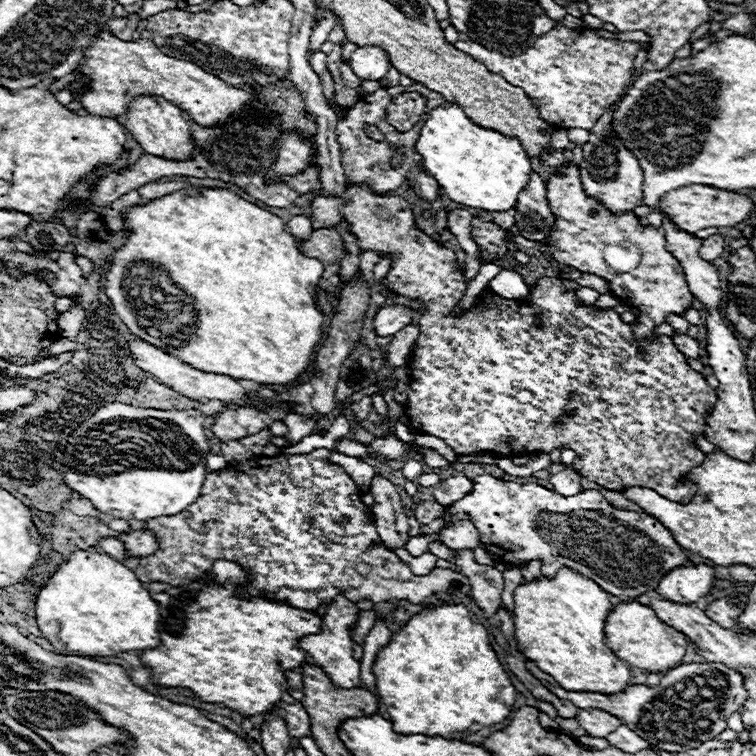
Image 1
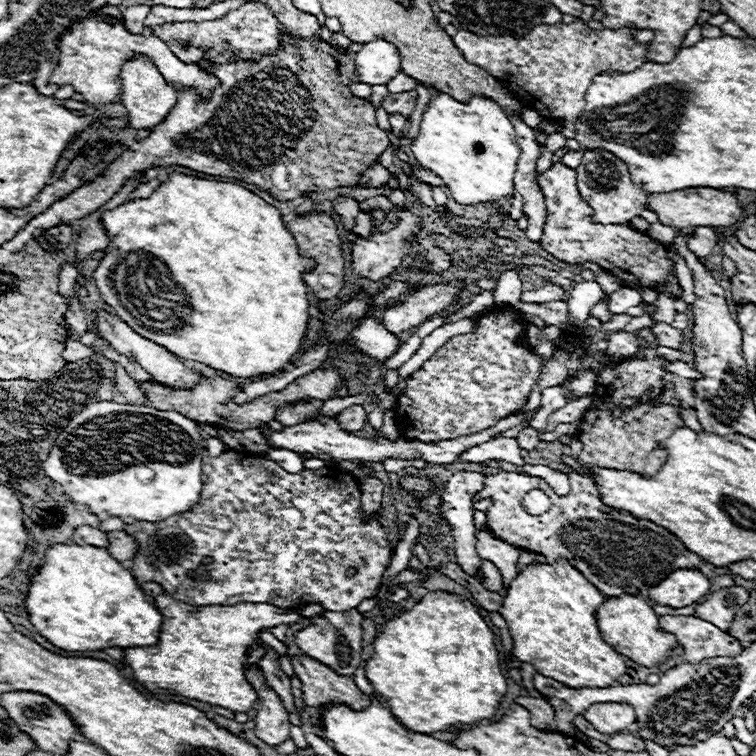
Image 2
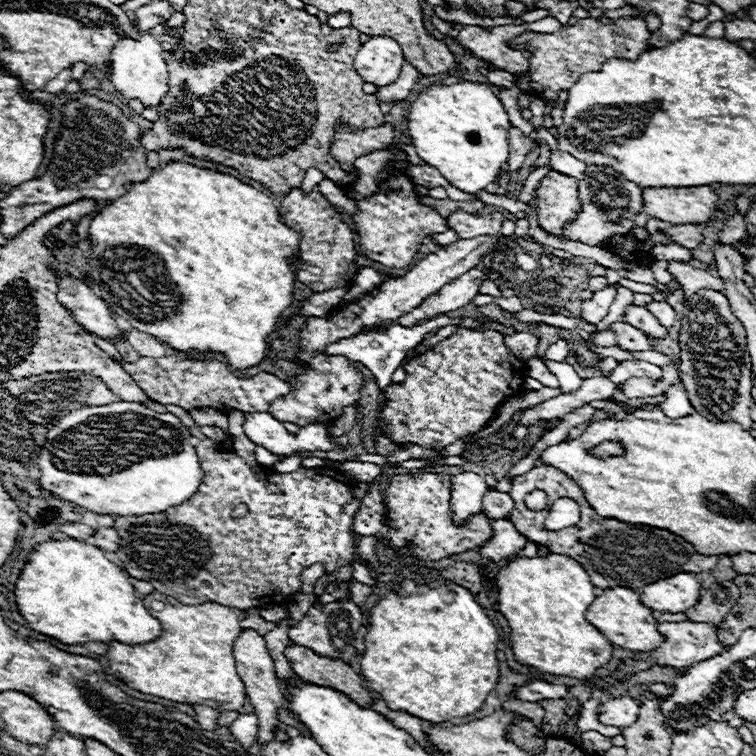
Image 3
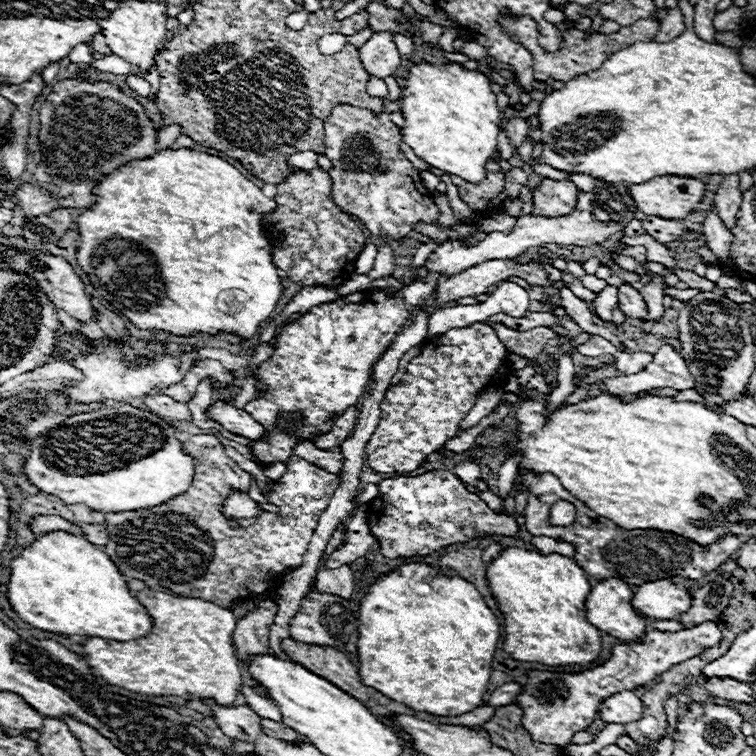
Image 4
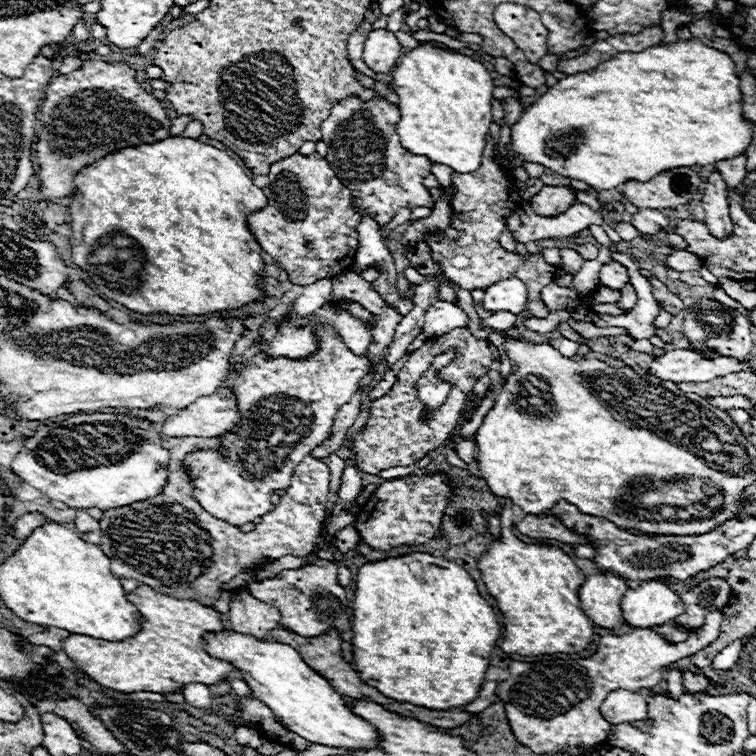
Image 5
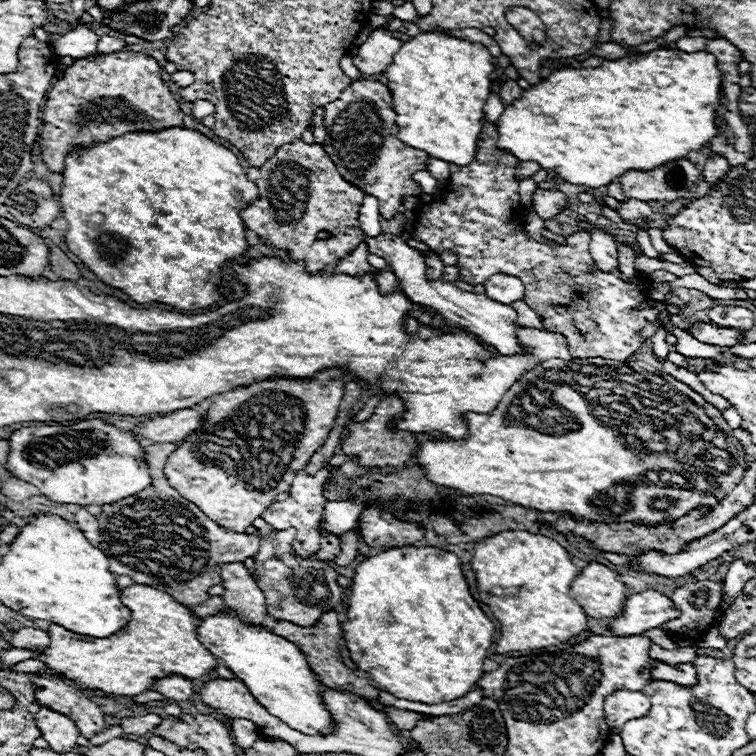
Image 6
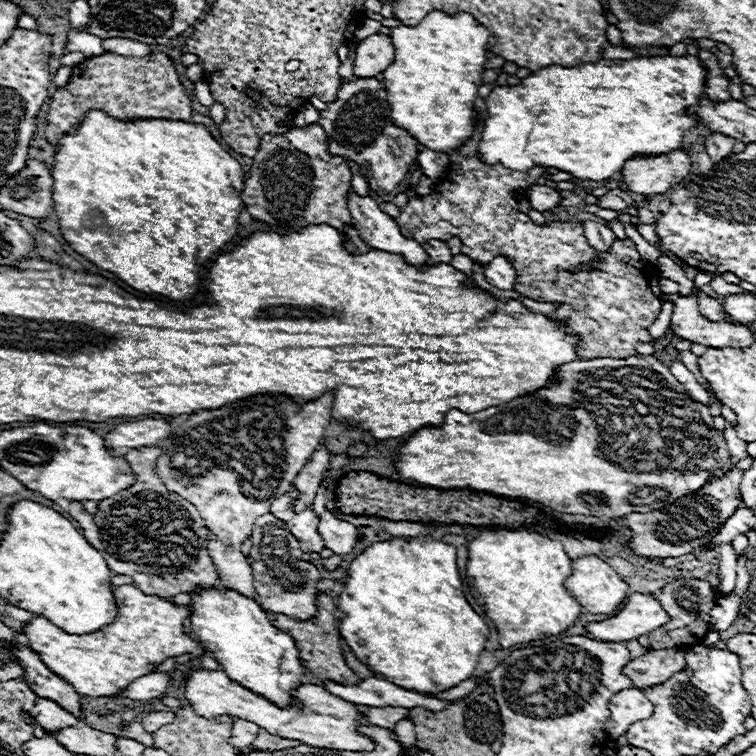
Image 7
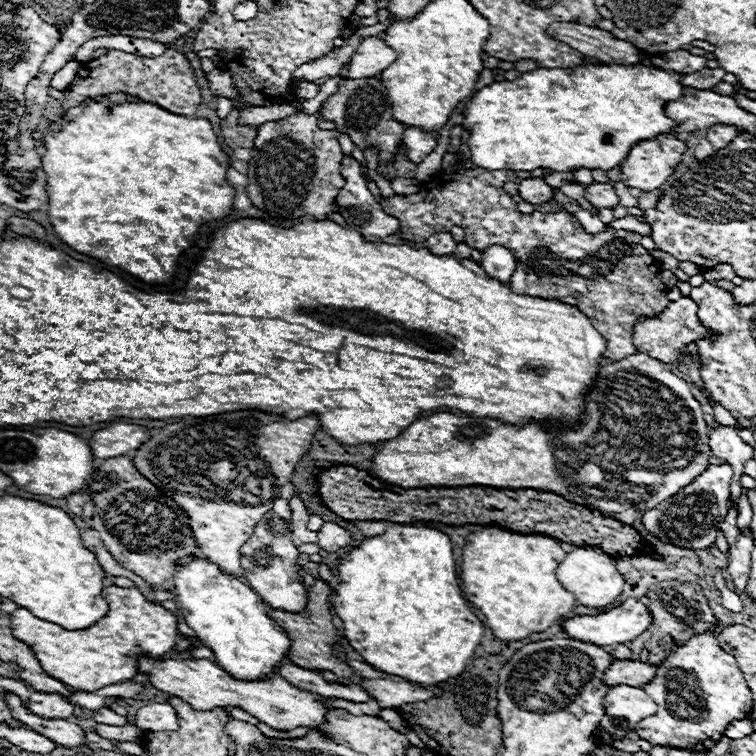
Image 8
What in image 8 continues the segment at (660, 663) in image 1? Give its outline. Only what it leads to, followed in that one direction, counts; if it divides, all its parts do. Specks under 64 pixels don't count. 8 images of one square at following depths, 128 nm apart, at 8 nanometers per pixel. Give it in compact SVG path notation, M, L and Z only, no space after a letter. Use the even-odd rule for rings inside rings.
M576 546L572 552L568 552L566 558L558 564L556 576L560 584L564 584L564 588L568 588L568 592L576 596L578 604L592 606L592 608L600 608L614 602L620 596L624 586L624 578L616 570L616 564L612 562L612 558L592 546Z

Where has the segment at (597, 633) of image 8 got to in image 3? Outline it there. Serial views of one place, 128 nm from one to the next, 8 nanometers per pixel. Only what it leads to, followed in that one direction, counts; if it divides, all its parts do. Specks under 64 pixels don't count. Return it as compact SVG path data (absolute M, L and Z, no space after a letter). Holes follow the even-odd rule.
M680 572L672 578L646 584L640 594L644 606L648 606L650 610L670 614L686 612L688 608L692 608L692 604L696 604L698 598L700 598L700 582L690 572Z

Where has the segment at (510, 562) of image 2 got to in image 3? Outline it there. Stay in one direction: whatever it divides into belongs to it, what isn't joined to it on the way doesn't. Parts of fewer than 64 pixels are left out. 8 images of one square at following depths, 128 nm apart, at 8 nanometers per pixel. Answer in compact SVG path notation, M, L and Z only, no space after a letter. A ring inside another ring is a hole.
M496 520L494 524L496 532L492 540L488 540L484 546L480 546L480 554L492 562L504 562L518 556L518 550L524 548L526 540L516 530L516 526L510 520Z

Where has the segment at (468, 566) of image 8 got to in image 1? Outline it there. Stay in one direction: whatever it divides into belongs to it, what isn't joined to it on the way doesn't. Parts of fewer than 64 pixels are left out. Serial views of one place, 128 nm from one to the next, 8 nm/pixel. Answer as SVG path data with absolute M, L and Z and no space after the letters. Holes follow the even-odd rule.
M560 568L554 578L538 576L532 582L522 582L514 590L514 638L518 652L522 652L528 660L532 660L542 672L550 674L562 688L574 692L600 692L600 694L616 694L630 686L630 668L624 660L620 660L606 644L604 644L604 622L610 612L610 594L598 588L592 580L582 574Z

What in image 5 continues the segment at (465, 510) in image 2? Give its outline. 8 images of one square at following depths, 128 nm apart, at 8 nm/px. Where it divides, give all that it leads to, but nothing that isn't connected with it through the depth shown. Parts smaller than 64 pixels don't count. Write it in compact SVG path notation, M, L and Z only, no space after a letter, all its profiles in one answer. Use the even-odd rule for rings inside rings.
M458 438L458 444L456 444L456 452L458 456L466 462L466 464L472 464L474 462L474 440L472 438Z

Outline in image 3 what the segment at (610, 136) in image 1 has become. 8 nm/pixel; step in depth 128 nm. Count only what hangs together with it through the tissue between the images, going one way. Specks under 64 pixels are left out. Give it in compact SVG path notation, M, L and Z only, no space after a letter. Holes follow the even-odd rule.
M588 166L586 176L578 182L578 198L582 204L582 210L578 212L578 218L564 226L564 236L574 242L582 242L588 246L598 246L606 242L614 234L628 234L634 228L636 214L642 212L642 190L638 184L632 184L630 180L624 180L624 176L612 172L608 166Z

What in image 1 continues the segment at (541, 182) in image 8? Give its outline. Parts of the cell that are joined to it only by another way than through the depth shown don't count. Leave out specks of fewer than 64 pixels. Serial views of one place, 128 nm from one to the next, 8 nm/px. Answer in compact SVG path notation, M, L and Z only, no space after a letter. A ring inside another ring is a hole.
M562 164L560 172L548 178L546 194L548 194L548 206L556 218L546 242L550 256L562 264L572 266L574 270L602 276L604 280L610 282L610 292L614 296L618 296L628 306L642 310L642 314L632 324L636 338L646 340L648 336L654 336L654 328L666 322L668 314L682 314L686 308L692 306L694 294L686 284L680 262L666 250L664 232L652 226L642 226L634 212L612 216L608 208L596 204L596 200L592 200L590 196L584 196L584 188L580 184L580 172L576 164ZM622 242L630 242L638 250L642 250L640 264L626 274L614 272L604 262L604 254L602 254L608 244L622 244Z

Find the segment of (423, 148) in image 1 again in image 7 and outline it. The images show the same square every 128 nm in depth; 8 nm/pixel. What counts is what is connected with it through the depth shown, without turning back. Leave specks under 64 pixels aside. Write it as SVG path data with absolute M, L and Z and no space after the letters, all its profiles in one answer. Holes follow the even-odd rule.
M432 10L418 26L390 28L390 38L396 58L386 68L386 72L382 72L382 82L388 92L392 122L432 150L440 150L446 154L458 150L468 138L472 138L474 100L478 96L478 86L482 84L482 66L486 62L484 48L490 40L490 32L486 30L486 26L478 24L468 12L446 14L442 10Z

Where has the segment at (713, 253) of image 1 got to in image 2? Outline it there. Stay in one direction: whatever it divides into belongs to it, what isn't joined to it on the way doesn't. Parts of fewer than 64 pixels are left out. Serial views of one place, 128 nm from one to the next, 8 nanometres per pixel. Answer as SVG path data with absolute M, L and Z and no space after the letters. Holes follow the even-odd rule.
M694 228L692 234L686 236L688 238L688 248L698 256L698 258L704 258L712 252L714 244L718 242L718 236L712 228Z

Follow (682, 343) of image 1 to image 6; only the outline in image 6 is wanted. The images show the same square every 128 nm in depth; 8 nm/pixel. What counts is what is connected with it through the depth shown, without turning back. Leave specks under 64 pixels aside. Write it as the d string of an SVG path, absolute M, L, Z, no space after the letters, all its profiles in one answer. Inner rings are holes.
M594 230L590 234L590 252L600 270L612 270L618 266L618 252L614 236L604 230Z

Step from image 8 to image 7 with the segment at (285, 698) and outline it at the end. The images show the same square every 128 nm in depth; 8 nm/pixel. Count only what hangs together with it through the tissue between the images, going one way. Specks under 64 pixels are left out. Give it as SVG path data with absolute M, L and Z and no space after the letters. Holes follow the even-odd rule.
M200 668L200 670L190 670L184 684L184 696L194 708L194 712L200 716L228 714L234 718L244 718L258 724L260 728L264 728L274 736L300 740L302 744L310 744L316 748L354 750L354 752L374 748L372 740L356 732L356 726L362 720L358 706L346 700L340 700L330 692L324 692L324 688L316 684L300 684L296 690L292 690L292 704L288 708L278 708L274 702L266 700L264 696L230 680L222 670Z

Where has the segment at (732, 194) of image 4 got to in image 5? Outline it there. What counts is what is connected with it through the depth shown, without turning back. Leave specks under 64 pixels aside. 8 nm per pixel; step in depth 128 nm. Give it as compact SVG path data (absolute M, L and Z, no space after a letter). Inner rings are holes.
M740 154L736 158L730 158L730 160L720 160L716 162L716 170L722 172L724 176L724 182L728 184L728 190L736 188L736 184L740 184L740 180L744 180L746 176L746 154Z

